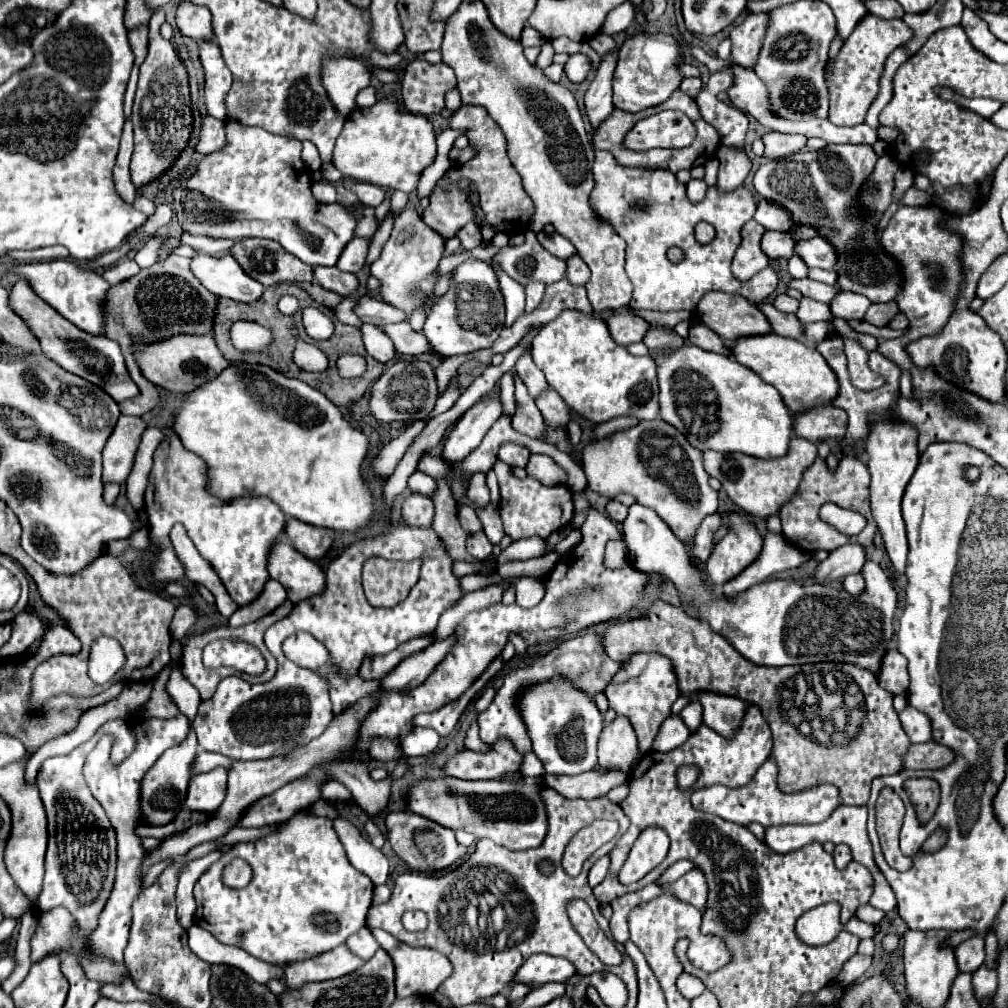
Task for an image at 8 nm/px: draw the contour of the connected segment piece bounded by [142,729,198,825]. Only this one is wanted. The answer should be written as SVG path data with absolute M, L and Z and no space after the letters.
M190 729L190 735L186 737L186 741L178 747L168 749L168 753L164 753L154 763L154 767L146 773L144 785L142 785L142 813L148 825L166 825L184 809L188 783L192 779L192 763L196 755L198 755L198 741L196 741L194 729Z

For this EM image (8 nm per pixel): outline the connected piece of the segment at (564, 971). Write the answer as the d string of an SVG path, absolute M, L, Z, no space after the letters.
M532 955L516 973L514 983L528 983L528 985L544 985L550 981L568 981L576 973L576 967L572 961L564 957L552 957L552 955Z

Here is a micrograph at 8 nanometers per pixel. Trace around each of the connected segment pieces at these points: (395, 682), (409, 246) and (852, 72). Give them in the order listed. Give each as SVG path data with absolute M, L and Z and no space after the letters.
M450 635L448 639L428 645L424 651L404 659L392 673L388 673L386 679L382 679L384 685L388 685L388 689L414 689L416 685L424 683L432 669L444 659L454 641L456 639Z
M406 207L400 211L394 219L394 229L390 239L386 241L380 257L370 265L370 271L374 277L382 281L382 297L386 303L404 309L408 315L428 303L434 305L436 299L432 299L432 289L436 283L436 269L438 261L442 259L444 253L444 237L438 235L434 229L430 229L424 221L422 215L416 213L416 209Z
M868 13L852 31L852 35L844 41L836 59L828 61L824 69L824 77L830 93L830 115L828 119L834 125L856 125L864 123L866 113L880 91L880 77L884 73L884 63L888 55L906 45L912 39L912 29L902 19L880 19Z

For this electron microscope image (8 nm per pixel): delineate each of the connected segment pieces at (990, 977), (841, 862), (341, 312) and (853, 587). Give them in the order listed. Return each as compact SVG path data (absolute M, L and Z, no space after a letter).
M982 965L980 969L976 969L974 973L974 989L976 989L976 999L982 1001L982 999L992 999L992 995L996 993L996 969L990 969L986 965Z
M838 845L834 849L834 861L836 861L836 867L846 867L852 861L850 847L848 845Z
M346 297L338 307L334 307L334 313L336 317L346 323L346 325L354 325L354 327L362 327L362 321L358 319L358 315L354 313L354 307L356 307L356 297Z
M848 575L842 579L842 587L850 593L850 595L860 595L864 591L864 579L862 575Z

